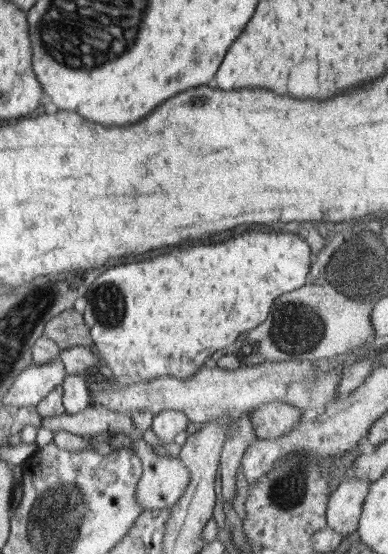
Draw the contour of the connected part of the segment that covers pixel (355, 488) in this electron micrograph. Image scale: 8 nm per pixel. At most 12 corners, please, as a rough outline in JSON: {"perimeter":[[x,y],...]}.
{"perimeter":[[350,477],[331,493],[327,526],[358,530],[371,480]]}

